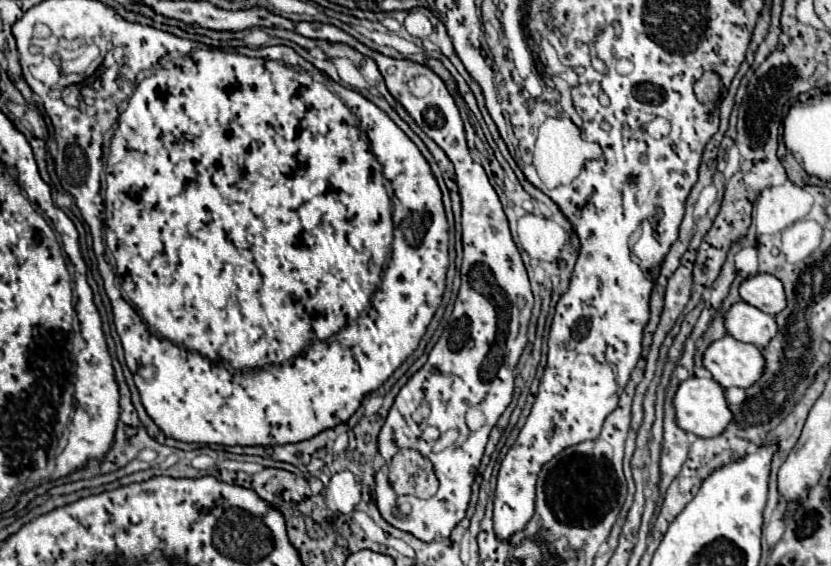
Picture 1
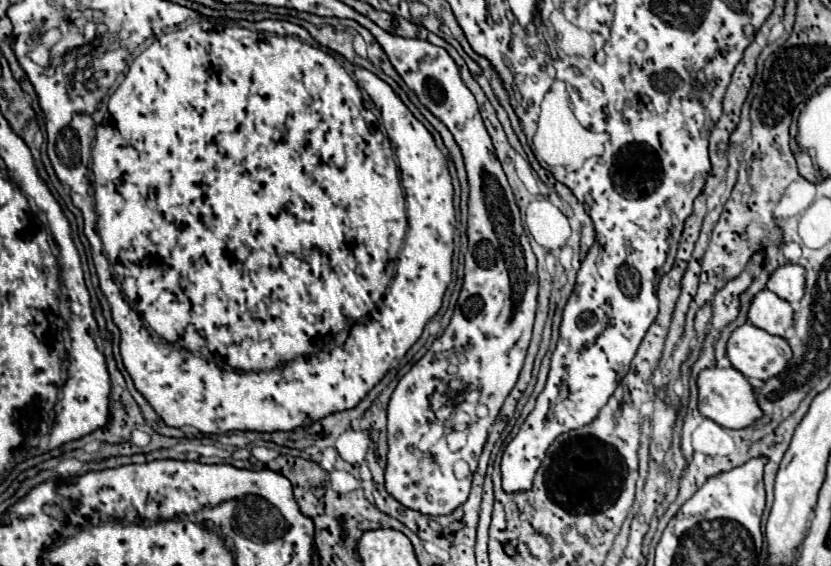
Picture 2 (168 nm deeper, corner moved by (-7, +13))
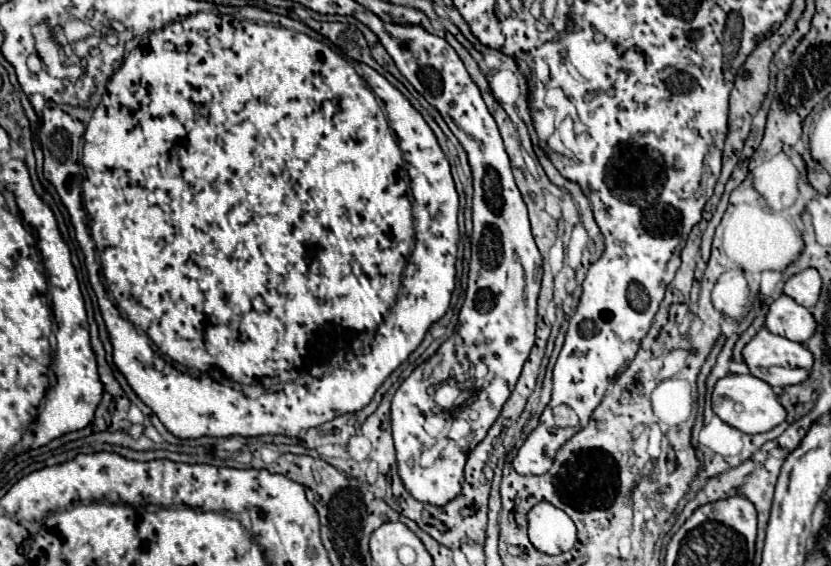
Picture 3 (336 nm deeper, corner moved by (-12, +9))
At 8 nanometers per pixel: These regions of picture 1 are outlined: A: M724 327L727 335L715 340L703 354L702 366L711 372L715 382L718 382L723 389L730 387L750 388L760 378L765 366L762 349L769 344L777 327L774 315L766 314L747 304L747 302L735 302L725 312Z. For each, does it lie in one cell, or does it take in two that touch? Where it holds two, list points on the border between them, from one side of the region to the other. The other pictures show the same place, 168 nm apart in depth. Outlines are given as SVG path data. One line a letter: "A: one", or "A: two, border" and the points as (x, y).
A: two, border (727, 335), (732, 335), (740, 341), (752, 343), (761, 349)

